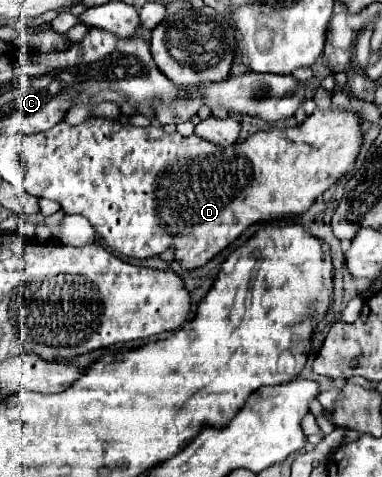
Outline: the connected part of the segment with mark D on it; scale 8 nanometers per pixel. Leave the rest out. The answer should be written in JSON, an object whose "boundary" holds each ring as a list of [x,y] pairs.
{"boundary":[[[316,109],[306,121],[298,127],[286,127],[286,129],[270,129],[270,131],[258,131],[250,135],[244,141],[238,141],[230,147],[214,147],[214,143],[206,143],[206,139],[198,139],[196,133],[184,137],[178,131],[176,133],[166,133],[162,127],[134,127],[134,125],[122,125],[118,121],[110,121],[104,117],[90,117],[84,123],[72,127],[64,121],[56,123],[52,129],[44,133],[34,133],[34,135],[24,135],[22,139],[22,151],[24,151],[24,187],[30,195],[34,197],[46,197],[52,201],[58,201],[64,213],[78,213],[84,215],[92,227],[98,231],[98,235],[106,241],[106,245],[122,255],[136,257],[136,259],[148,259],[164,253],[166,249],[174,251],[174,259],[180,263],[182,269],[192,271],[202,265],[206,265],[210,259],[214,259],[220,251],[224,251],[228,245],[232,245],[250,225],[260,223],[260,221],[272,221],[272,219],[284,219],[284,217],[294,217],[302,215],[310,209],[310,205],[336,181],[340,181],[356,161],[356,155],[362,145],[362,127],[360,127],[360,117],[342,111],[342,109]]]}

